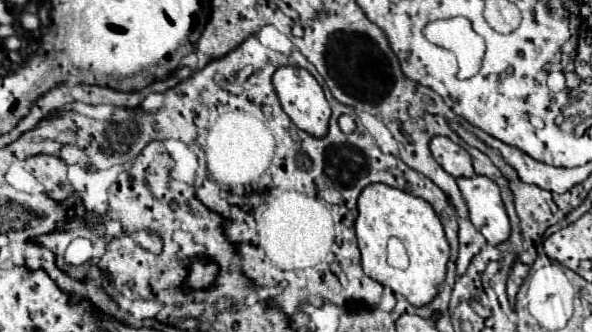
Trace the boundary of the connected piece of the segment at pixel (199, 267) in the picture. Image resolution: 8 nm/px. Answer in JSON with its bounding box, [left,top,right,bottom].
[187,260,217,290]

